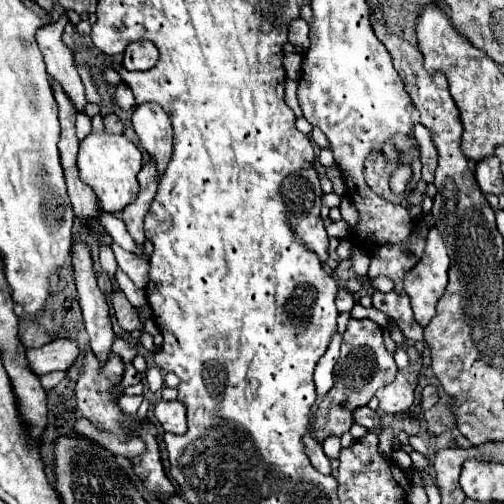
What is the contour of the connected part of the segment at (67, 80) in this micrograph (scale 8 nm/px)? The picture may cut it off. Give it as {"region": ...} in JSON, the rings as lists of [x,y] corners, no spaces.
{"region":[[[54,21],[50,25],[40,27],[36,33],[36,43],[44,55],[46,71],[50,73],[50,77],[58,79],[58,83],[62,83],[62,87],[70,95],[70,99],[74,99],[74,107],[78,107],[78,111],[84,111],[84,105],[86,105],[84,85],[74,67],[72,53],[62,41],[64,25],[66,23],[62,23],[62,21]]]}

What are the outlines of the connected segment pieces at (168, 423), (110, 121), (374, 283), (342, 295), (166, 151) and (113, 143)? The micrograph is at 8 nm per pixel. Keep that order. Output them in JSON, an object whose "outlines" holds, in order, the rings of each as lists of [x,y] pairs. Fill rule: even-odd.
{"outlines":[[[[160,401],[154,407],[154,415],[164,431],[174,435],[186,433],[186,407],[180,401]]],[[[114,113],[104,117],[104,125],[106,125],[106,131],[110,131],[110,133],[124,133],[124,123]]],[[[378,275],[378,277],[374,277],[374,279],[368,279],[368,283],[370,283],[370,287],[376,289],[376,291],[382,291],[382,293],[392,291],[392,281],[390,281],[388,277],[382,277],[382,275]]],[[[340,289],[338,295],[336,295],[336,309],[338,309],[340,313],[346,313],[346,311],[350,311],[352,307],[354,307],[354,295],[352,295],[350,291],[346,291],[346,289]]],[[[142,103],[132,113],[132,125],[142,147],[154,157],[158,171],[164,173],[172,155],[170,117],[158,103]]],[[[90,133],[80,143],[80,153],[78,153],[80,179],[86,181],[94,189],[98,207],[106,213],[118,213],[136,199],[136,193],[138,193],[136,175],[140,167],[142,167],[142,155],[138,147],[124,135]]]]}

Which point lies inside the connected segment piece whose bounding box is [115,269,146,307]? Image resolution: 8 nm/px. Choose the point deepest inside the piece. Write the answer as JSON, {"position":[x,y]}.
{"position":[136,296]}

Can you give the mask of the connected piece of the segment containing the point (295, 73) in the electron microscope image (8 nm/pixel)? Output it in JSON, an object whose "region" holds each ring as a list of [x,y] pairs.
{"region":[[[284,53],[284,67],[286,67],[286,77],[290,79],[298,79],[300,77],[300,61],[302,55],[298,53]]]}

